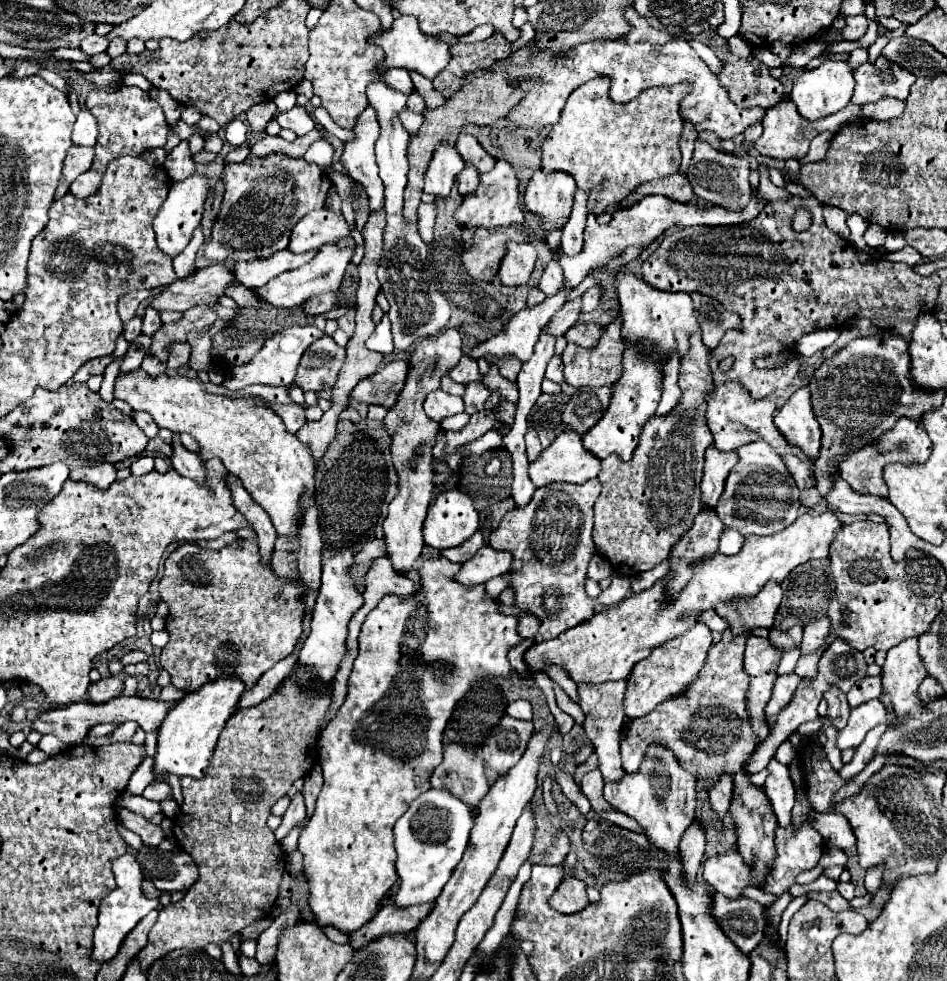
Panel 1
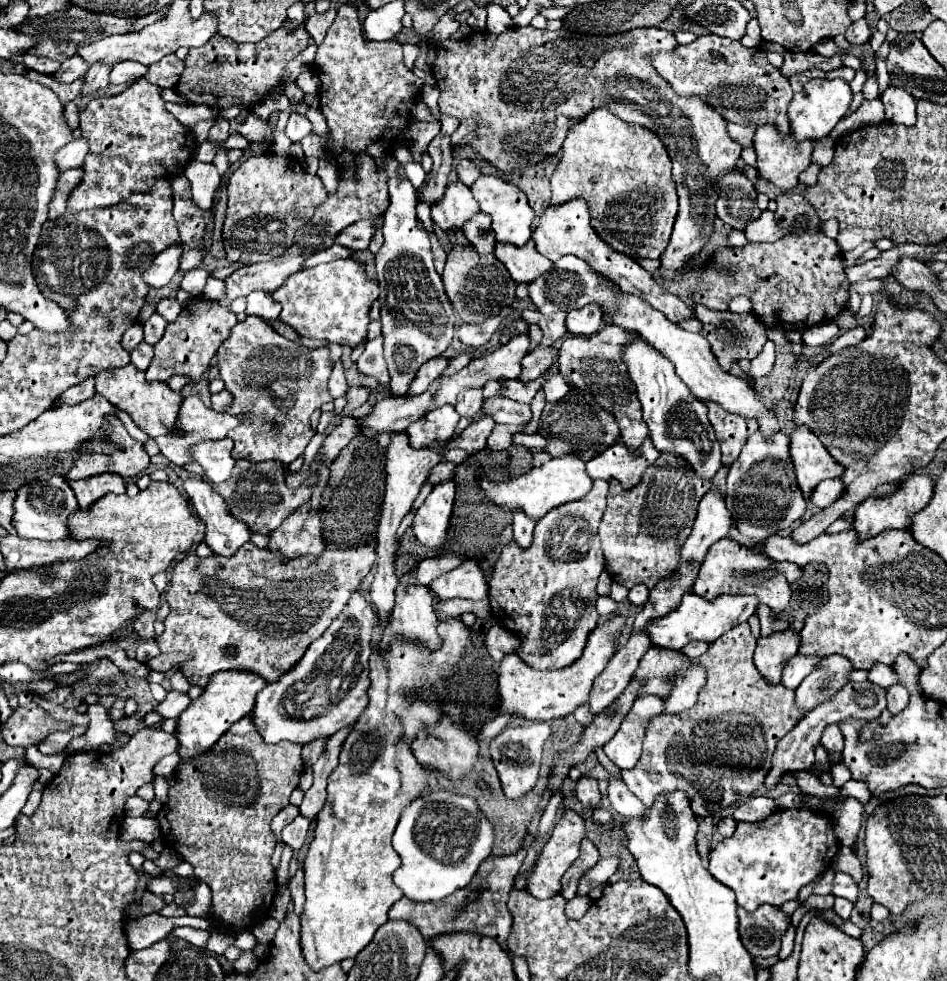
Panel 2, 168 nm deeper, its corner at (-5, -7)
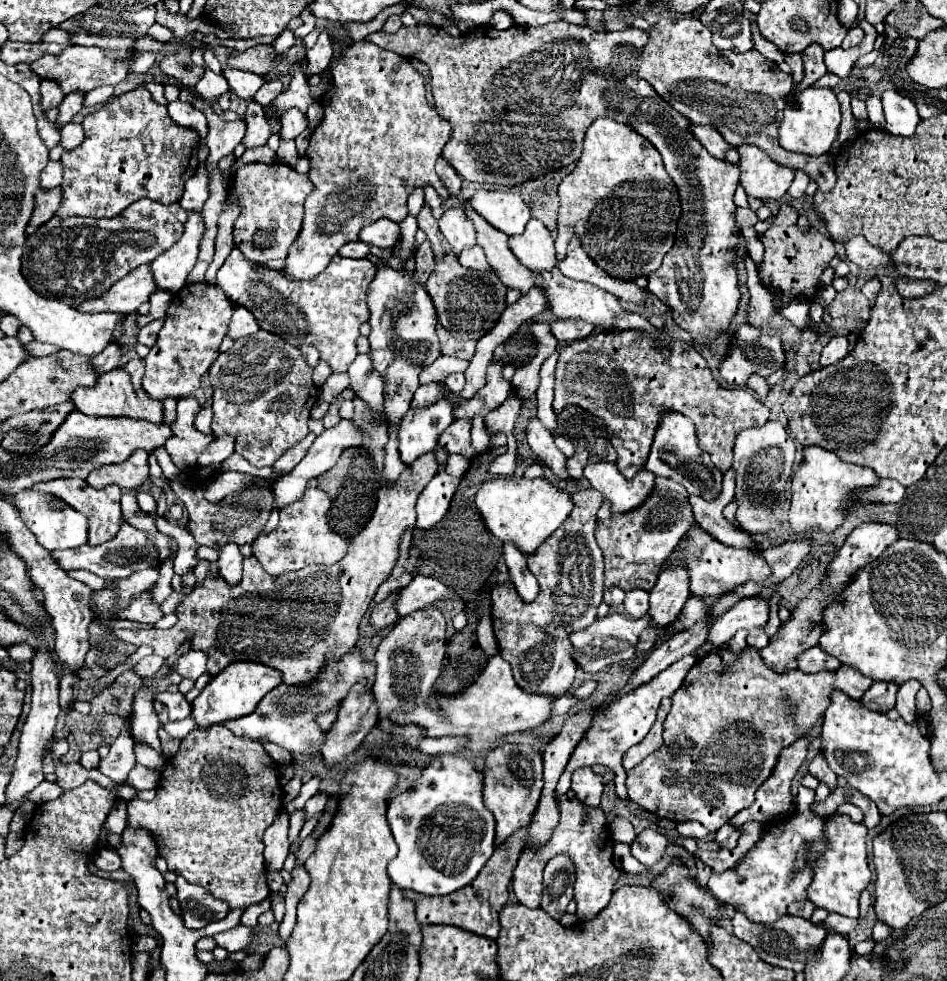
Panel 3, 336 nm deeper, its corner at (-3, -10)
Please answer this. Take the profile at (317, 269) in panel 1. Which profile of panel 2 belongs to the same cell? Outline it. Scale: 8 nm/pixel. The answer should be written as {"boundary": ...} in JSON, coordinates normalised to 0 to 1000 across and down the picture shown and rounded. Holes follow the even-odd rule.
{"boundary":[[[267,297],[265,301],[261,301],[261,315],[259,315],[259,319],[276,323],[280,327],[286,327],[286,325],[295,323],[297,311],[290,309],[284,299],[280,299],[280,297]]]}

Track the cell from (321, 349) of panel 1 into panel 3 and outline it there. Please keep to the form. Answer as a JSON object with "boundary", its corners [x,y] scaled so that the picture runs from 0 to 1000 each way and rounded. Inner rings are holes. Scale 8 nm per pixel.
{"boundary":[[[273,336],[267,343],[248,347],[221,375],[225,398],[225,442],[246,444],[248,461],[271,477],[290,471],[324,444],[326,418],[337,406],[331,387],[331,373],[307,351],[293,340]]]}

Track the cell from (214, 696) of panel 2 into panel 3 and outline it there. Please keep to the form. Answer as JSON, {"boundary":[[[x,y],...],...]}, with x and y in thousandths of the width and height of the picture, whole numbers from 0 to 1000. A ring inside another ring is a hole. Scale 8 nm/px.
{"boundary":[[[248,675],[242,677],[233,687],[223,691],[223,695],[212,703],[212,707],[204,714],[202,732],[208,736],[208,742],[219,744],[225,738],[235,738],[240,734],[257,732],[259,728],[265,728],[276,712],[286,705],[297,695],[297,687],[280,677],[271,675]]]}

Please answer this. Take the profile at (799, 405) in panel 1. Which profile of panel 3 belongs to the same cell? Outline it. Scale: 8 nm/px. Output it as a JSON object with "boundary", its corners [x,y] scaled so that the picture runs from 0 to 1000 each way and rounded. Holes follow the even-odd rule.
{"boundary":[[[850,455],[848,469],[844,471],[835,489],[833,534],[837,542],[880,542],[888,534],[892,520],[901,516],[897,512],[901,497],[924,495],[926,491],[928,487],[922,483],[922,479],[907,473],[894,473],[884,463],[865,455]]]}

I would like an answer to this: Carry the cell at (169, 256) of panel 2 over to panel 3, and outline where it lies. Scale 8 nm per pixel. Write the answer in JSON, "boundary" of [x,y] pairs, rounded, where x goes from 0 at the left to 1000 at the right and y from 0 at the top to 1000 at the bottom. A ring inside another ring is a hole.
{"boundary":[[[151,269],[140,275],[134,283],[128,283],[113,300],[107,304],[90,306],[86,310],[86,318],[124,318],[138,320],[149,310],[157,308],[157,302],[166,296],[159,269]]]}

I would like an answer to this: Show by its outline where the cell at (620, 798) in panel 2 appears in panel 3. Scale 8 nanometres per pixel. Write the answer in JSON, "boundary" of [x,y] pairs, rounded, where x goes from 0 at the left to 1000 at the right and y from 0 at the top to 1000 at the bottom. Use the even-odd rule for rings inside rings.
{"boundary":[[[681,844],[668,856],[668,860],[666,860],[666,873],[671,873],[677,881],[687,883],[687,881],[692,881],[700,873],[704,860],[706,858],[696,848],[692,848],[687,844]]]}

